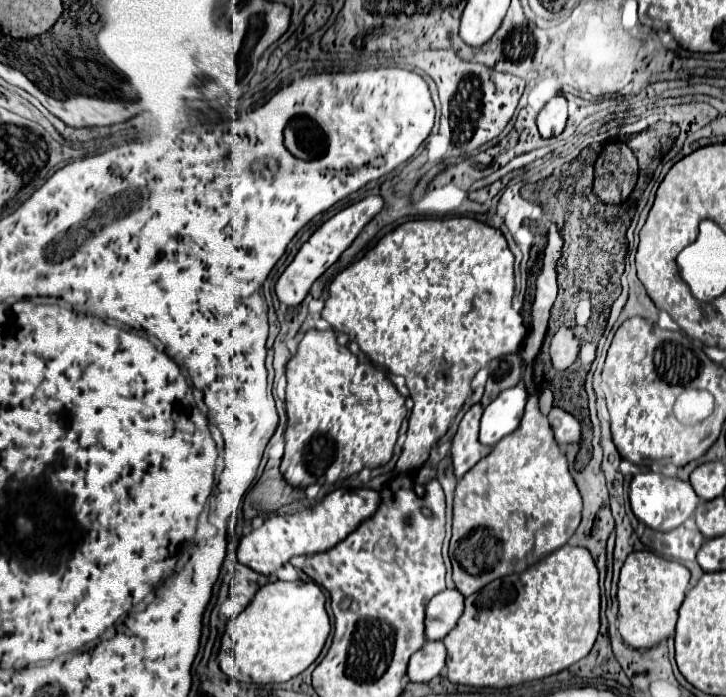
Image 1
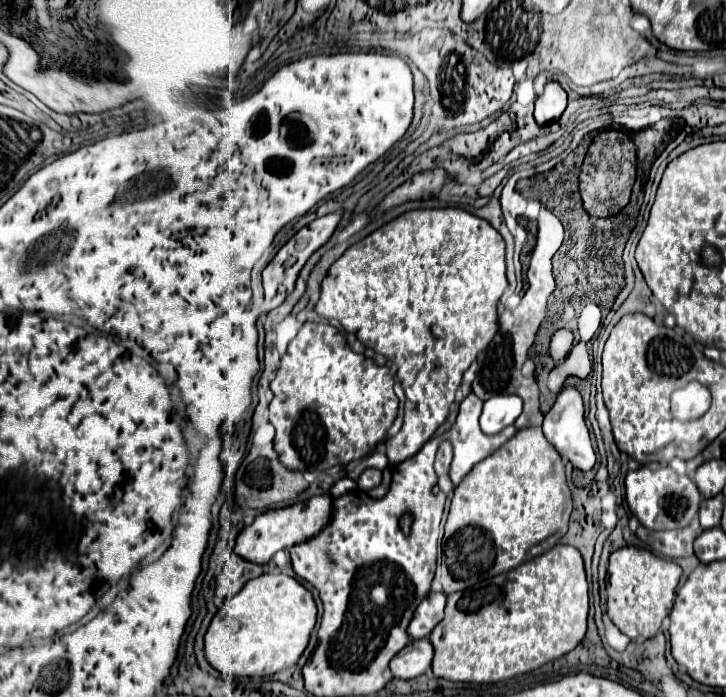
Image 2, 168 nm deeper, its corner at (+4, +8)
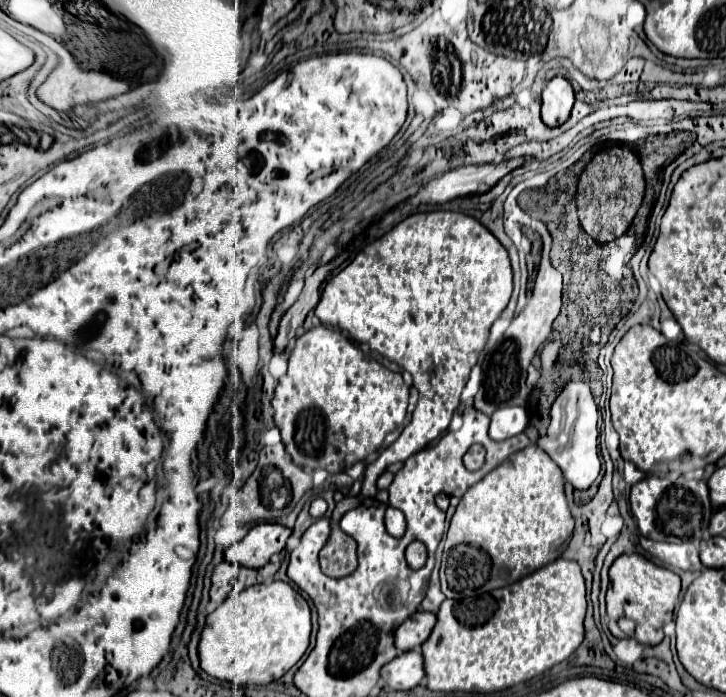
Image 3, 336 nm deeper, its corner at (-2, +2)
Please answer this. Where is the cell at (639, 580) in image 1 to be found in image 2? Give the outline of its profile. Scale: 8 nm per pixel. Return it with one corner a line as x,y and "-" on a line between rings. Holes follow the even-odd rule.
621,547
611,553
607,565
607,613
617,629
635,639
635,637
653,637
663,619
669,615
675,589
681,579
681,567
669,559
661,559
647,549
639,547

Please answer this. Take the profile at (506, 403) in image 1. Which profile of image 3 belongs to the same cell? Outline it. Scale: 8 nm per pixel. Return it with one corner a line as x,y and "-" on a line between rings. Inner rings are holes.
501,407
491,415
491,425
489,425
489,437
493,441
503,441
513,435
519,435
529,417
523,407

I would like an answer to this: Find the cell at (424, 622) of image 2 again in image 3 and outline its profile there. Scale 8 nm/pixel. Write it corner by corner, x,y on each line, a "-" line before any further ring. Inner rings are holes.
417,611
411,615
397,631
395,631
395,645
399,651
411,651
421,647
435,627
435,613
431,611

